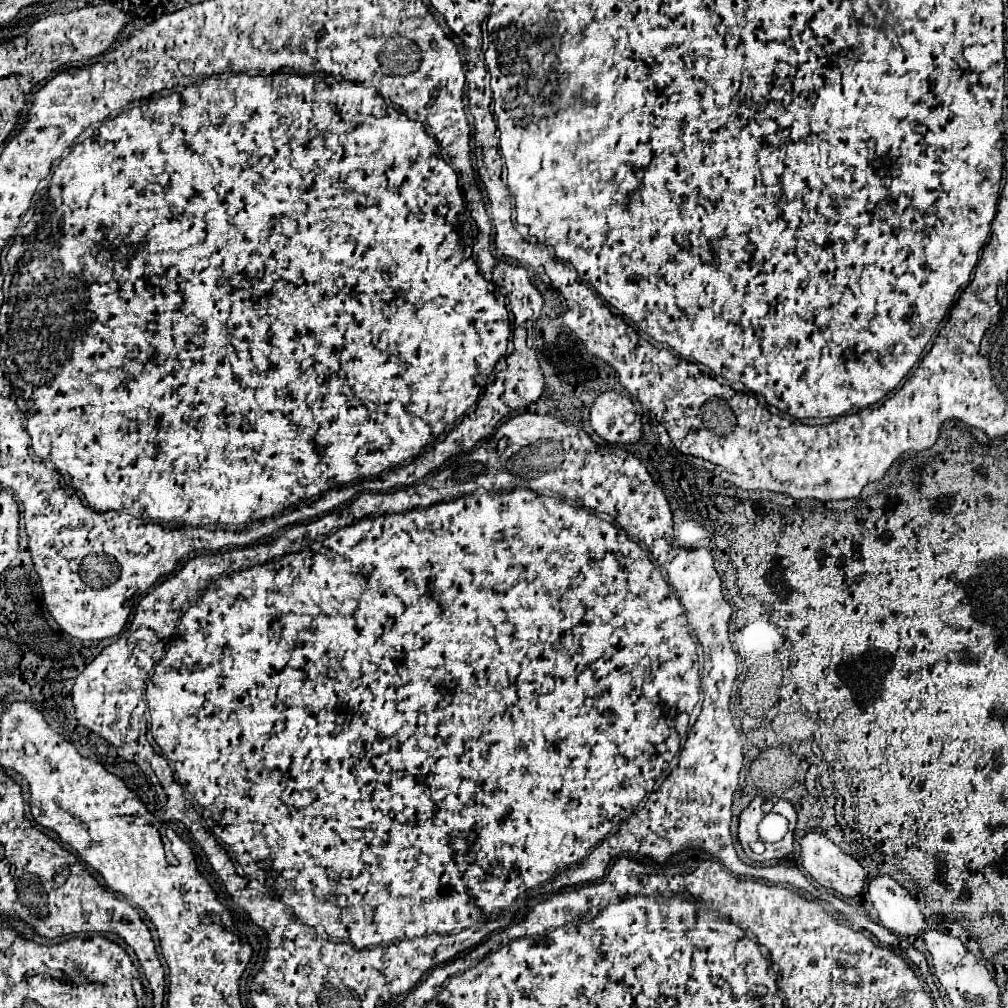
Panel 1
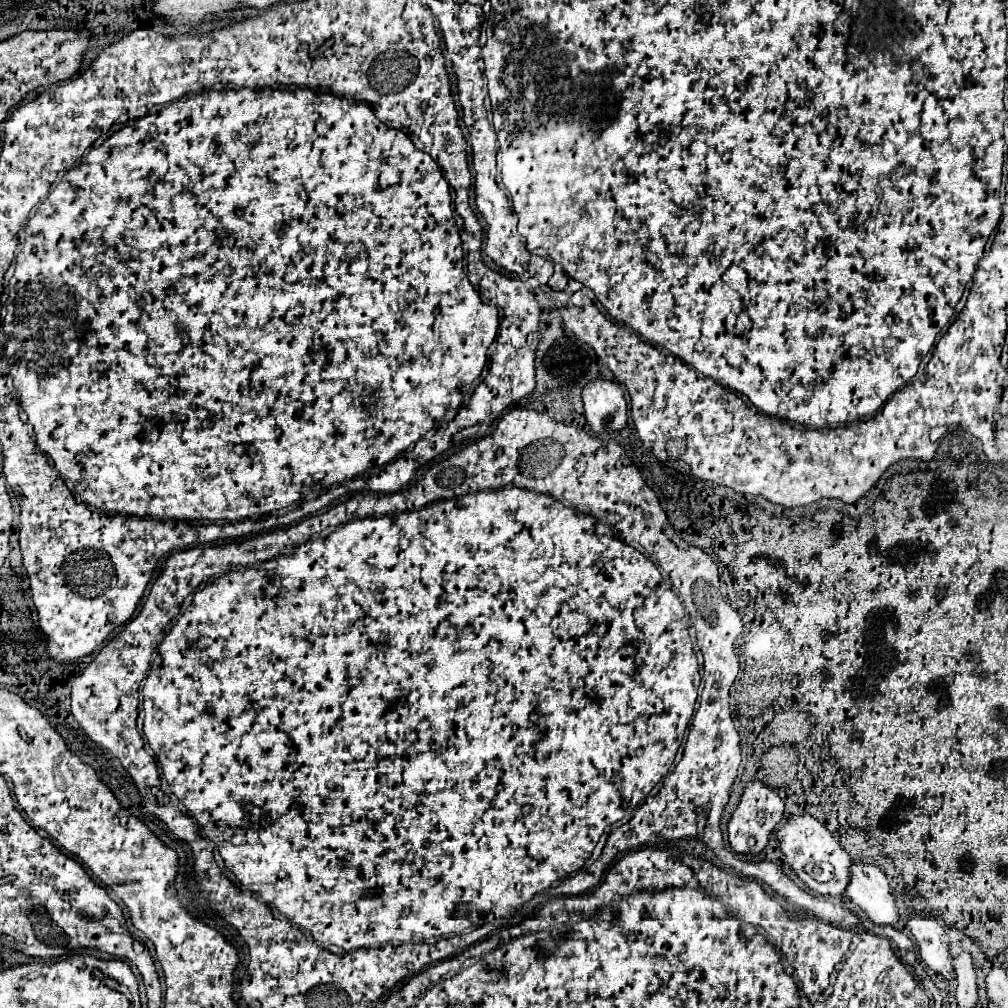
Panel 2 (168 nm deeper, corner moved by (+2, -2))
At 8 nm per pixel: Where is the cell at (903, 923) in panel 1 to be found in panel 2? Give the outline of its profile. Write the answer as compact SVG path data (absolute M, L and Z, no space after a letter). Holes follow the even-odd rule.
M854 862L852 882L848 884L844 896L858 904L866 912L866 916L878 926L896 926L900 922L898 904L892 896L888 878L876 866Z

